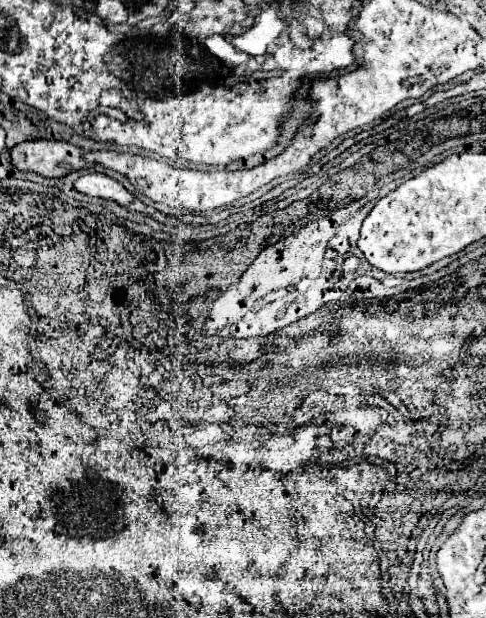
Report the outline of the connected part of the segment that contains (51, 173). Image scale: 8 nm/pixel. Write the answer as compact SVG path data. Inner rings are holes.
M34 140L22 142L10 148L10 164L22 172L34 172L44 178L62 178L74 166L84 168L84 160L80 158L82 150L70 142L60 140ZM64 162L66 168L58 164Z

